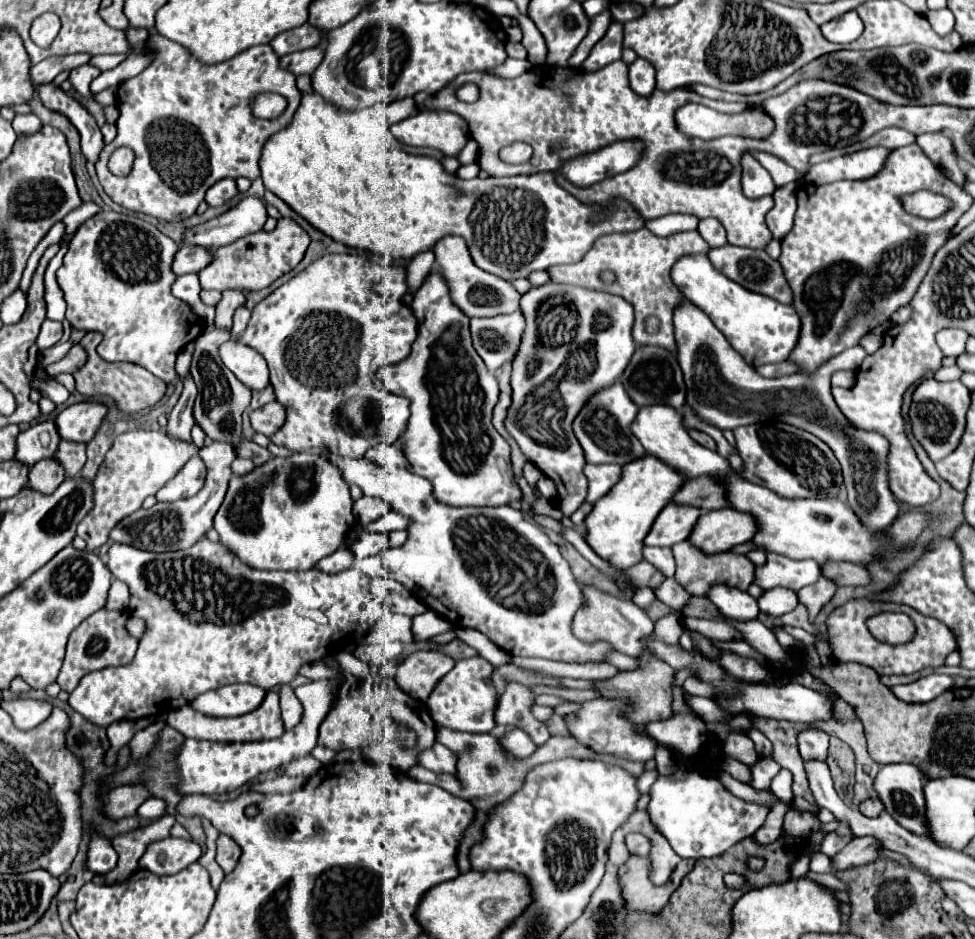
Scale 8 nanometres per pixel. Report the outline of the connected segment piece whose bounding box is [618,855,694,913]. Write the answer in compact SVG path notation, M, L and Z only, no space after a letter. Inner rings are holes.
M632 855L620 869L618 869L618 883L620 895L624 899L624 907L628 911L640 913L658 913L670 899L670 895L680 885L682 877L690 873L694 867L694 859L682 859L676 867L676 873L664 883L656 887L648 879L648 859Z

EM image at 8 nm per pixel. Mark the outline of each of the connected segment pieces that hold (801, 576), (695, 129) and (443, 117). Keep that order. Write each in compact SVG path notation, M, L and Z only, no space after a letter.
M768 553L766 563L756 567L754 583L764 591L774 587L786 587L792 591L800 591L800 587L812 585L820 579L820 567L812 559L794 561L778 553Z
M688 103L676 111L676 125L684 135L716 139L724 135L744 135L762 139L772 133L772 119L760 109L746 109L738 115L722 115L704 105Z
M420 107L416 115L394 123L392 125L392 131L394 131L396 139L400 143L404 143L404 145L438 149L446 157L458 157L458 153L464 149L464 145L470 139L468 123L464 123L464 119L460 119L460 115L456 115L452 111L434 111L434 109L426 109L426 107Z

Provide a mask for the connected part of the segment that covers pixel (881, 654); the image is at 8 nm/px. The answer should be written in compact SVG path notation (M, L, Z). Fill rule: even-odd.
M854 599L854 601L848 601L842 607L836 607L828 615L826 625L828 625L828 645L832 649L834 661L868 665L868 667L876 669L878 675L908 675L908 673L922 671L926 667L936 669L936 667L944 665L944 659L956 649L954 633L944 623L940 623L934 617L926 617L918 611L912 611L912 607L898 607L898 605L872 603L872 601L866 601L866 599ZM878 611L904 611L916 625L916 633L914 633L912 641L908 641L904 645L888 645L888 643L874 639L870 635L870 631L866 629L864 621L866 621L866 617L870 617Z

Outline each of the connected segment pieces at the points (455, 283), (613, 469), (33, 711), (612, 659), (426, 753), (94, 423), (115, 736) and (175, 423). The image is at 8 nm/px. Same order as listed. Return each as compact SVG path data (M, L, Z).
M446 235L438 239L434 245L436 253L436 269L446 277L452 301L468 315L468 317L492 317L500 313L512 313L518 309L520 293L512 287L512 283L490 275L474 265L470 251L466 247L466 241L458 235Z
M586 465L584 475L588 477L588 503L596 503L602 495L606 495L622 477L620 465Z
M14 699L2 701L2 707L12 715L14 725L18 729L32 729L49 717L53 706L47 701L34 701L34 699Z
M612 651L607 655L606 662L618 667L622 671L631 671L638 667L638 661L636 658L627 656L618 651Z
M436 741L432 747L420 751L420 755L416 757L416 763L422 767L428 767L434 773L448 773L448 771L454 771L456 757L452 755L452 751L448 751L442 743Z
M76 403L56 417L56 429L64 441L88 443L100 427L106 407L100 403Z
M147 717L134 721L122 720L110 724L106 729L106 734L111 745L105 755L106 765L115 765L120 748L127 745L137 731L144 729L151 722L152 719Z
M190 375L182 377L182 383L184 383L184 391L182 391L176 407L172 409L172 413L168 417L168 427L166 429L170 431L170 435L190 439L190 429L194 425L192 407L194 407L194 399L196 399L196 385L194 385Z

